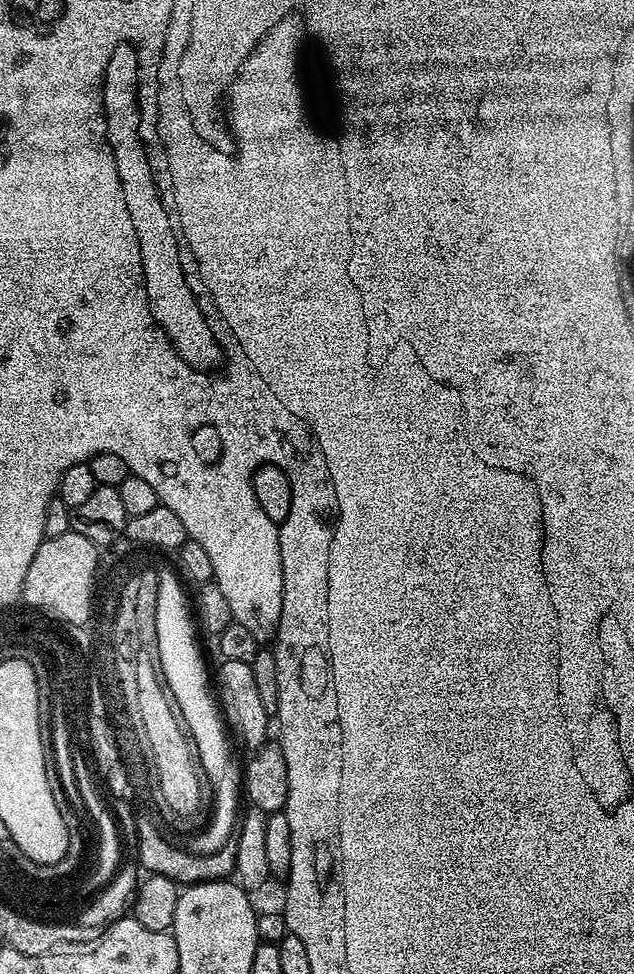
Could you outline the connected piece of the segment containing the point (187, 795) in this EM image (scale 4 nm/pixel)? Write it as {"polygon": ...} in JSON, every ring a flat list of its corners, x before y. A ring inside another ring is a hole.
{"polygon":[[143,650,140,651,138,661,140,668,137,668,136,680,140,680,140,704,148,727,149,740,152,740,152,747,155,748,154,779,160,787,160,796,170,811,177,812,180,816,192,816,200,808,200,780,202,784,202,772,198,767,193,743,177,713,169,709,167,701,164,700,162,686,165,681,162,674,154,671,157,664,149,656,144,656]]}

